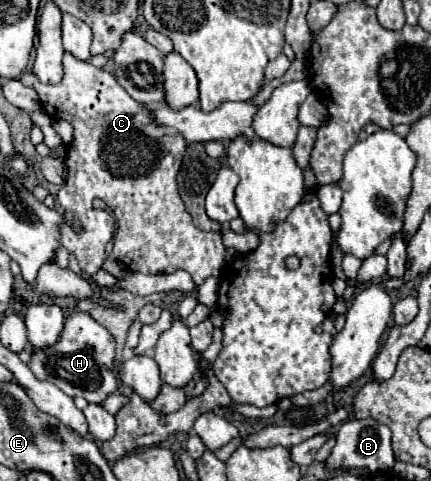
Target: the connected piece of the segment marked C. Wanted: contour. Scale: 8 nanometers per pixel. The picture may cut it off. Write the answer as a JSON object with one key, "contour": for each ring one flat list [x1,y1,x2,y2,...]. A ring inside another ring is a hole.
{"contour":[[64,53,64,79,58,85,44,85,36,79,36,75,30,75,28,71,20,77,20,81,26,87,32,87,42,103,42,109,59,119,66,119,74,125,74,141,68,145,68,157,66,157,66,169,68,177,64,185,60,187,56,199,64,212,71,210,80,223,82,231,74,231,68,221,60,225,60,241,62,245,72,251,78,257,80,269,88,275,94,275,102,269,102,263,106,259,106,243,114,235,114,249,110,253,112,259,122,263,128,271,140,271,140,273,172,273,176,269,184,269,192,275,196,285,202,285,210,275,220,275,224,267,224,243,220,233,212,231,200,231,190,213,184,207,184,201,178,193,176,175,182,165,182,157,186,151,184,137,172,129,172,127,160,127,152,123,150,111,142,107,138,101,134,101,122,85,116,81,116,77,108,71,102,71,94,67,90,61,78,61,72,53],[162,179,162,189,158,189],[154,189,158,189,158,197,154,197],[100,197,114,213,118,233,112,229,112,213,110,219,104,217,104,209,94,209,90,205,92,199],[164,247,164,249,162,249]]}

